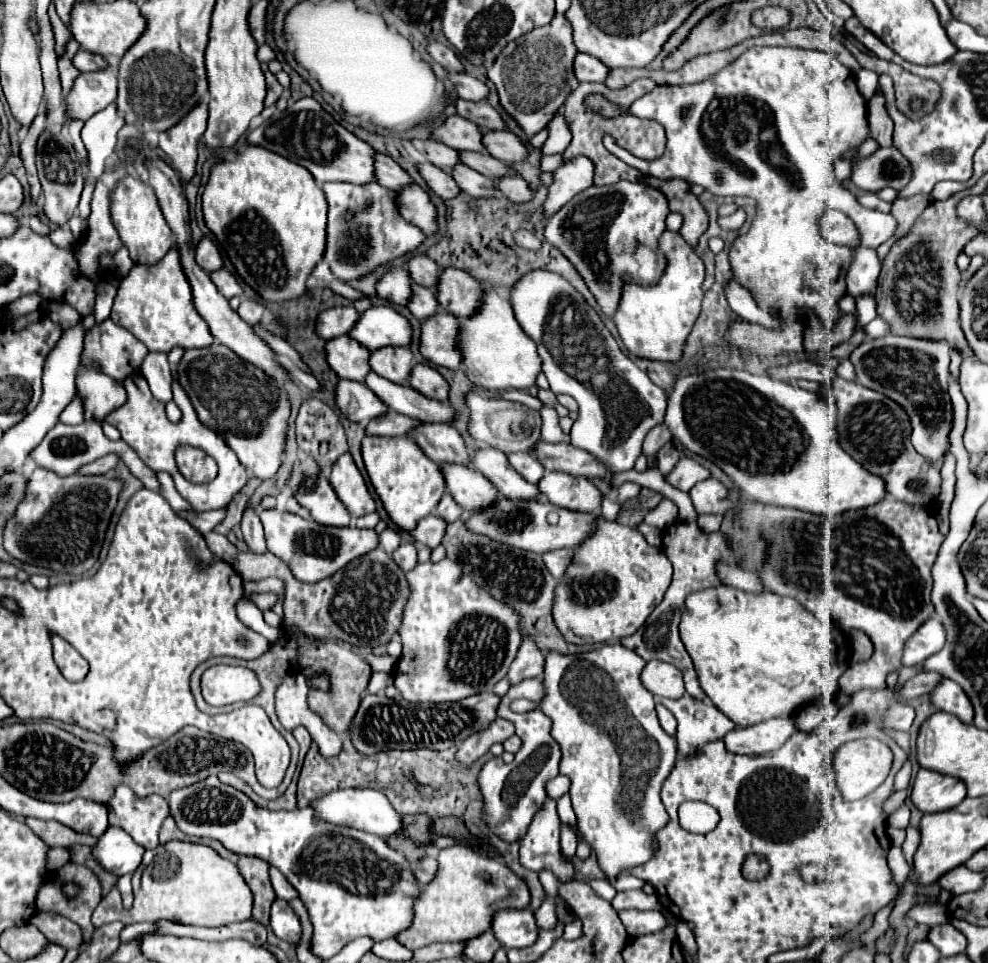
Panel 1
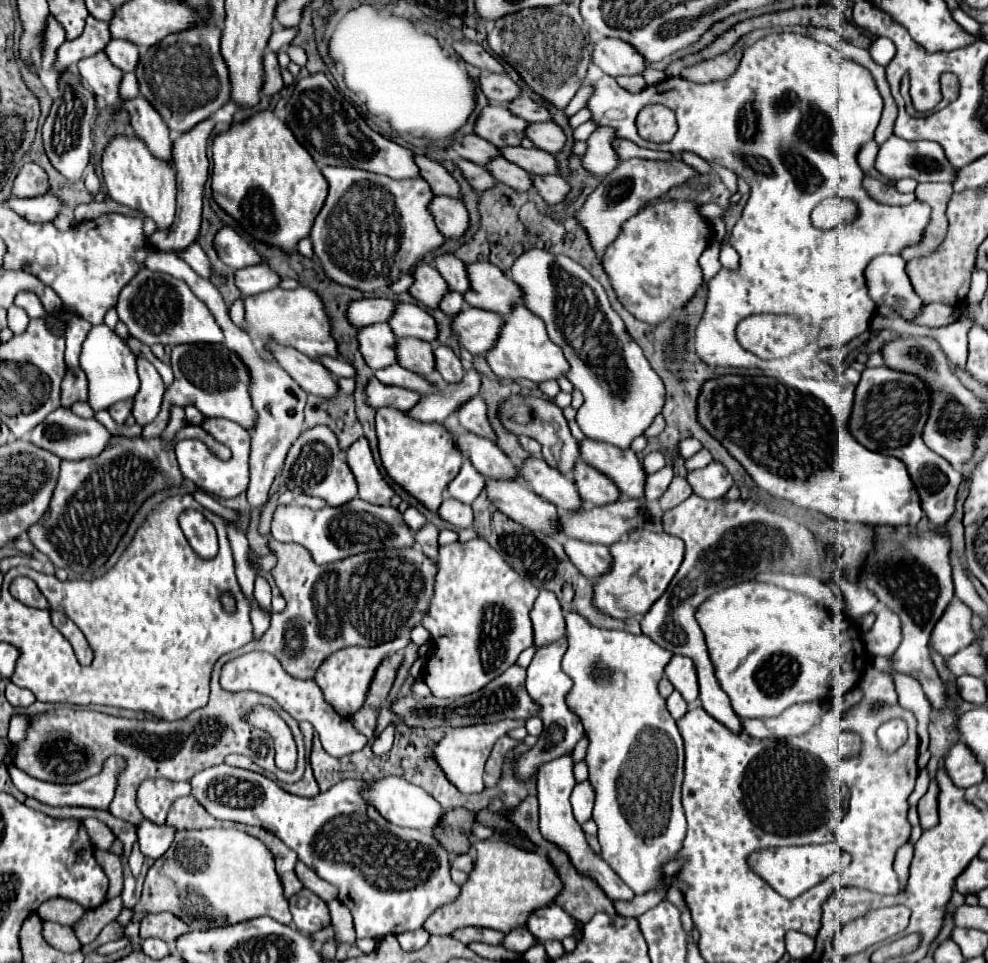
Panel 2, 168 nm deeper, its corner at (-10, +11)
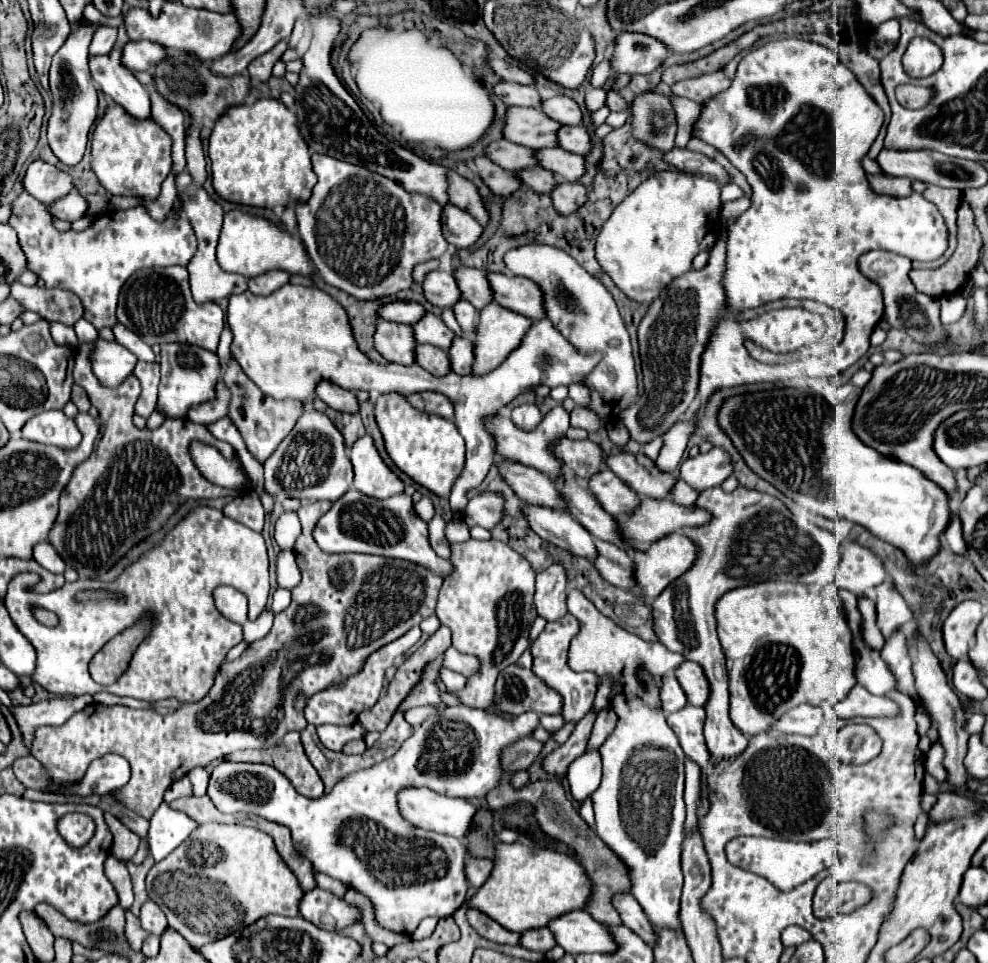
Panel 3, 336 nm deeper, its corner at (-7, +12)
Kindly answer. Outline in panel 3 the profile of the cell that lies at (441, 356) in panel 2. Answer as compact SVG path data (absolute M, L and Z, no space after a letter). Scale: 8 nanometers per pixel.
M454 338L452 346L448 350L448 356L450 356L450 368L452 368L452 372L456 372L460 376L470 374L470 366L474 362L472 342L468 342L464 338Z

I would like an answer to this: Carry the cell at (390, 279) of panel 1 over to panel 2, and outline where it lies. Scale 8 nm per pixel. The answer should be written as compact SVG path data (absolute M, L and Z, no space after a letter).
M419 265L419 267L415 267L413 277L415 277L415 283L409 289L409 293L419 303L423 303L425 307L437 309L439 303L441 303L441 299L443 299L443 295L449 293L449 285L443 281L441 273L435 267Z

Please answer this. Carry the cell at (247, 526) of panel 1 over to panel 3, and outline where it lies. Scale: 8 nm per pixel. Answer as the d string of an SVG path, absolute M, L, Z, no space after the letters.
M228 358L224 370L222 370L222 380L230 390L230 410L228 416L234 422L234 426L238 428L238 432L242 434L242 440L246 442L248 452L260 462L264 464L276 450L276 446L292 432L292 426L296 424L296 418L300 418L302 414L302 400L292 400L292 398L284 398L284 400L276 400L268 394L264 394L246 374L244 370L240 370L240 364L236 362L236 358Z

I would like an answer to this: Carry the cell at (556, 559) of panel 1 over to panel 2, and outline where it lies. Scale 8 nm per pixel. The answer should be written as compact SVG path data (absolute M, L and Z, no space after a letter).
M579 539L565 541L565 551L569 559L587 575L589 579L599 579L611 569L611 553L605 545L593 545Z

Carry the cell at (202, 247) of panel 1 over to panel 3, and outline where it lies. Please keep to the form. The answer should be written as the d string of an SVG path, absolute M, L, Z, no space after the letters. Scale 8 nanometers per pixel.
M238 210L224 214L224 226L218 242L218 264L226 272L236 272L246 278L254 278L264 274L264 270L284 270L288 274L310 276L314 272L310 258L306 256L304 246L284 230L278 230L272 222L264 218L256 218Z

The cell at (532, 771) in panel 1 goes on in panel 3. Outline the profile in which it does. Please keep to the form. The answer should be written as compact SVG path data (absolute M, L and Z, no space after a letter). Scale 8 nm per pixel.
M566 614L564 618L556 620L556 622L548 622L546 628L542 630L542 634L536 638L536 642L530 648L532 658L534 658L534 664L532 664L534 674L546 686L552 686L552 690L556 690L562 696L562 702L564 702L562 718L566 724L578 722L580 718L584 718L584 714L592 708L592 700L594 700L594 694L598 688L598 678L592 672L572 672L566 664L568 646L570 646L570 640L576 636L576 632L578 632L578 620L572 614Z

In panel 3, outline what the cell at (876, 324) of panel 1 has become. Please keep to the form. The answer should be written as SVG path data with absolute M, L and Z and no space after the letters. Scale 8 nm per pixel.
M956 294L956 296L946 296L940 300L940 320L942 324L952 324L960 320L966 308L966 298Z

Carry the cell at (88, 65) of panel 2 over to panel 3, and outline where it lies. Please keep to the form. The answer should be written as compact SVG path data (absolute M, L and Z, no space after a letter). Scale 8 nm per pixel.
M100 26L92 38L90 54L108 54L114 48L114 42L116 42L116 28Z

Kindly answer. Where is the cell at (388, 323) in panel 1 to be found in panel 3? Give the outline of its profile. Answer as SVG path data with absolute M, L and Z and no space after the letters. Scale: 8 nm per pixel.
M424 314L424 318L420 318L420 322L416 322L414 328L414 338L422 344L432 344L440 350L448 350L450 342L454 338L454 332L446 328L446 324L434 316L434 314Z

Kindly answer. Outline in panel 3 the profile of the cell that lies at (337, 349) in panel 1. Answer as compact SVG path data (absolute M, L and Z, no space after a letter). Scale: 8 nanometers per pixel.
M376 322L376 334L374 334L374 346L376 352L388 362L410 366L414 364L414 346L416 340L412 336L412 326L398 324L398 322Z

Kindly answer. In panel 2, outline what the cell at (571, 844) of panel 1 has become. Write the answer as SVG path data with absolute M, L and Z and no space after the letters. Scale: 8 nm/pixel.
M589 779L577 783L571 793L571 805L573 805L573 815L577 823L585 823L587 819L591 819L593 803L595 803L595 789L589 783Z

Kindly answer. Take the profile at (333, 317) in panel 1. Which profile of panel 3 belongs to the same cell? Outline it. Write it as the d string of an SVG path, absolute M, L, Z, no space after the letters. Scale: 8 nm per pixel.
M392 300L392 302L386 302L384 306L380 306L378 314L380 314L382 320L392 320L392 322L402 322L402 324L416 324L422 318L424 308L416 302Z

